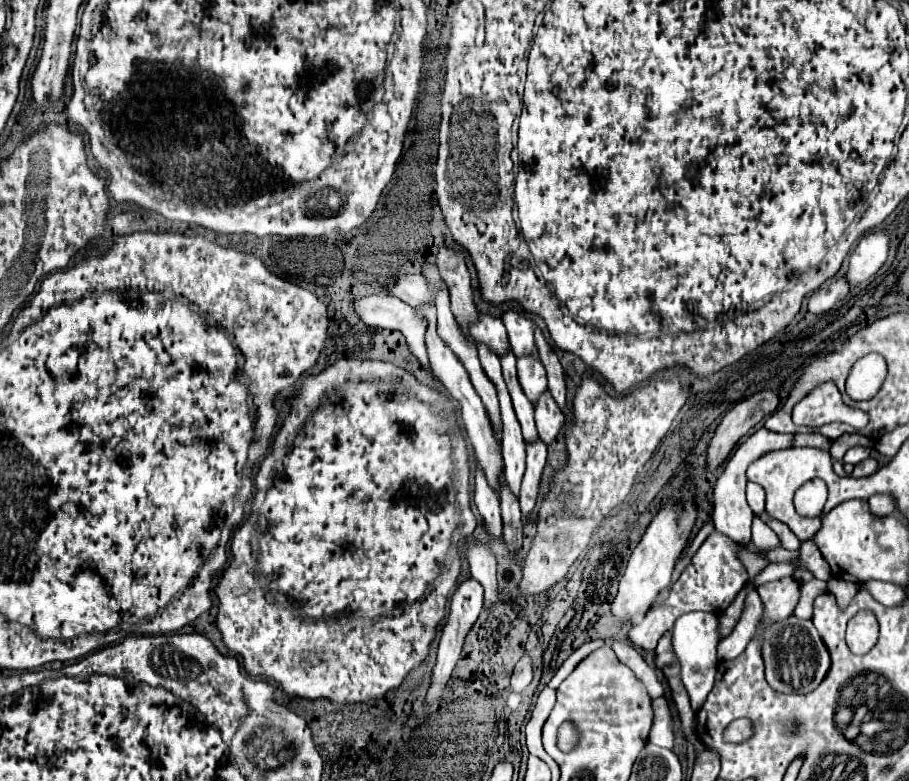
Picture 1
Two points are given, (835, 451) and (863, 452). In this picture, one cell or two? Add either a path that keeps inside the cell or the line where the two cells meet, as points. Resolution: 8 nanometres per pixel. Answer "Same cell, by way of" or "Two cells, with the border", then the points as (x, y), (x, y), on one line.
Two cells, with the border (843, 462), (846, 452), (848, 452), (848, 450), (850, 450), (850, 448), (853, 448), (854, 446), (862, 445), (872, 448)

